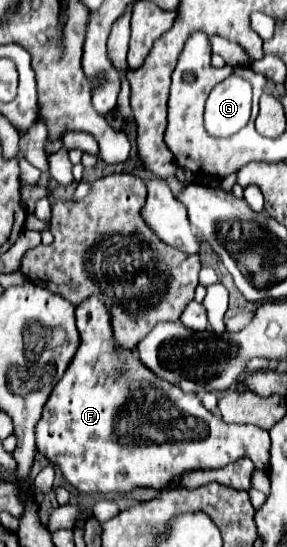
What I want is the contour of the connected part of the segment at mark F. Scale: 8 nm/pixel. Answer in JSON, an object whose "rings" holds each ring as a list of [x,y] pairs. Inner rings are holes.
{"rings":[[[89,296],[81,300],[75,306],[75,314],[77,314],[77,330],[79,330],[79,348],[63,380],[59,380],[59,384],[53,388],[43,408],[43,416],[35,428],[37,450],[63,470],[71,486],[75,486],[79,492],[101,492],[101,494],[123,496],[141,486],[161,490],[175,476],[181,476],[183,472],[191,468],[223,468],[231,462],[237,462],[239,458],[249,458],[257,470],[269,468],[271,440],[269,440],[267,430],[259,426],[251,426],[251,424],[225,424],[221,416],[209,412],[195,394],[187,394],[179,386],[169,384],[161,380],[159,376],[155,376],[141,362],[137,350],[119,348],[113,336],[111,312],[97,296]],[[139,380],[147,380],[147,384],[155,384],[155,388],[163,388],[163,392],[171,396],[171,404],[175,404],[179,412],[187,412],[187,416],[195,416],[195,420],[203,420],[203,428],[207,428],[207,432],[203,432],[203,440],[167,440],[167,444],[139,444],[139,448],[135,448],[135,444],[131,444],[131,448],[123,448],[123,444],[115,444],[115,440],[111,440],[111,416],[115,416],[115,408],[119,408],[119,404],[127,400],[127,392],[131,392],[131,388],[135,388]]]}

